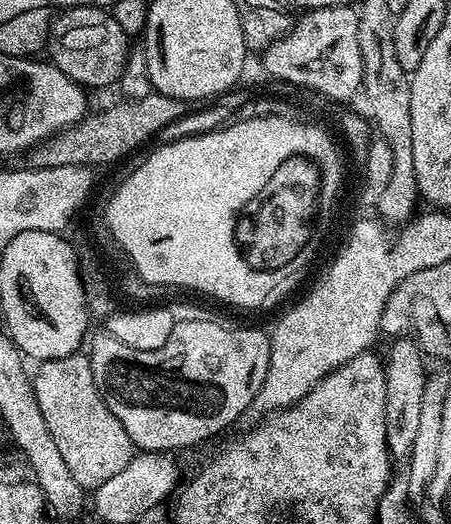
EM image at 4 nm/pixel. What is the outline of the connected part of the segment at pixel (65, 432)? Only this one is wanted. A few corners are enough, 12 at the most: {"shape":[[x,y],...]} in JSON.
{"shape":[[85,353],[32,374],[77,484],[93,492],[133,460]]}

